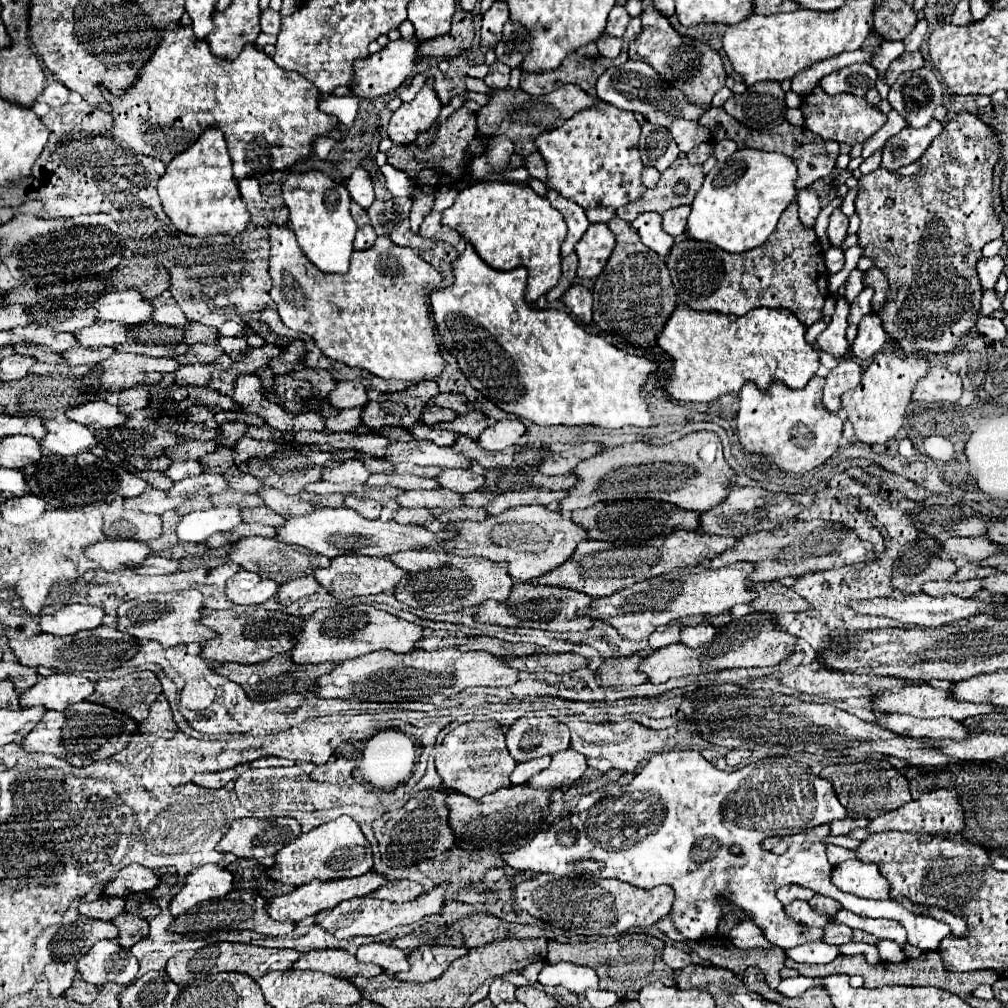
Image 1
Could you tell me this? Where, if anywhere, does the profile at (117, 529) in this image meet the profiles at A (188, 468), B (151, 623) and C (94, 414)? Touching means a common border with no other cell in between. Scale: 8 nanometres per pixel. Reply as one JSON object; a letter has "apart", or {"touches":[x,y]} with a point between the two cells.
{"A":"apart","B":"apart","C":"apart"}

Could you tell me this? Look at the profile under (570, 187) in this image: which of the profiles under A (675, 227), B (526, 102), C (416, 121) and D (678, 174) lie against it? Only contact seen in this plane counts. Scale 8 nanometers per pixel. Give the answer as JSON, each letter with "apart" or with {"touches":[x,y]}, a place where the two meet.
{"A":"apart","B":{"touches":[561,124]},"C":"apart","D":{"touches":[631,200]}}

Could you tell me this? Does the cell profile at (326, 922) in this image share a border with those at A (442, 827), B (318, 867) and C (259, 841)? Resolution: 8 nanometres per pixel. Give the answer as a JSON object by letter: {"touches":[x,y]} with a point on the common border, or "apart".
{"A":"apart","B":"apart","C":"apart"}

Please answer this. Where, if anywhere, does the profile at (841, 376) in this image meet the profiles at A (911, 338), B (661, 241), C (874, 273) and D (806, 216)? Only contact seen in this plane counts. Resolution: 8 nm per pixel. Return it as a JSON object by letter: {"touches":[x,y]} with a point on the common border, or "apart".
{"A":"apart","B":"apart","C":"apart","D":"apart"}

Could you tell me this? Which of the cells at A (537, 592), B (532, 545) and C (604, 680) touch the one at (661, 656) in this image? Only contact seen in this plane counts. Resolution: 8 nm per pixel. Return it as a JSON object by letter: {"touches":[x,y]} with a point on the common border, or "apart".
{"A":"apart","B":"apart","C":{"touches":[643,670]}}

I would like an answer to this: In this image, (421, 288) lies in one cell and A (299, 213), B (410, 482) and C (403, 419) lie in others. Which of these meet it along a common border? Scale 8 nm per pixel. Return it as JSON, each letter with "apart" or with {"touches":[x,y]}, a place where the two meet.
{"A":{"touches":[310,260]},"B":"apart","C":{"touches":[423,380]}}

